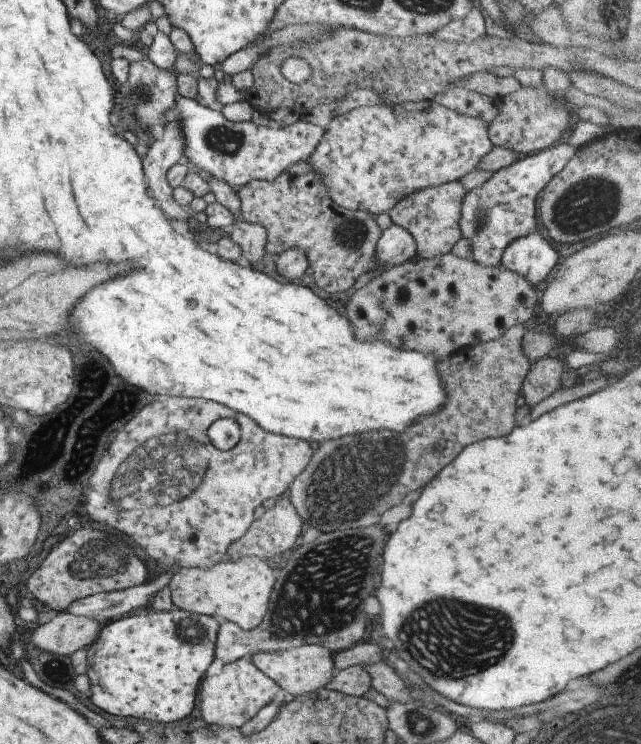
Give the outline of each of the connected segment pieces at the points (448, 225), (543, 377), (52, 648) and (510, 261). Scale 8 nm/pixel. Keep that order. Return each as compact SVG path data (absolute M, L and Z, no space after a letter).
M459 180L427 186L407 196L401 196L401 200L397 200L397 204L393 204L393 208L387 210L391 223L401 226L410 236L413 236L418 259L450 253L453 244L461 237L461 232L459 232L461 200L467 191Z
M544 356L533 361L521 388L526 406L531 408L551 395L559 387L561 370L567 368L558 358Z
M59 612L33 631L31 642L48 653L71 655L79 648L89 647L98 638L100 630L100 624L93 617Z
M537 230L533 234L515 238L507 244L501 254L500 266L505 270L517 272L531 286L541 284L553 270L558 255L549 242Z

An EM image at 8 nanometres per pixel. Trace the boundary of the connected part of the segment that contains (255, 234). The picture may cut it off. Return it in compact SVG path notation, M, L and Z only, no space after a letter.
M235 219L227 232L228 237L239 246L241 255L249 264L261 262L261 258L266 254L264 250L266 232L259 224Z

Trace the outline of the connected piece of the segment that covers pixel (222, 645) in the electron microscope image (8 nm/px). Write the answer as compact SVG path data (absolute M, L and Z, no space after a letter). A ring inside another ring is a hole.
M369 526L369 528L351 528L351 530L340 529L334 532L321 533L317 538L311 539L308 544L297 543L282 560L276 563L275 580L271 593L269 594L267 612L265 612L265 616L263 616L261 623L257 624L256 628L251 628L251 630L247 631L241 630L241 628L238 628L228 621L221 624L217 630L214 658L219 659L223 665L225 665L230 664L239 658L251 658L259 652L284 650L299 647L303 644L319 644L320 646L323 646L325 650L329 650L331 654L335 654L362 641L362 636L365 634L365 632L363 632L363 630L365 630L365 622L367 622L367 614L363 612L363 602L365 602L365 598L373 596L375 590L377 590L379 584L381 584L381 580L379 580L379 568L381 568L381 554L383 554L385 540L387 540L387 532L385 532L381 526ZM353 562L355 562L355 570L345 570L345 568L351 566Z

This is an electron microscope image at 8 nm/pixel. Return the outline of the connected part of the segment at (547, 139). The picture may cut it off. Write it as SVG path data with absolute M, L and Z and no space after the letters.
M519 86L515 92L503 96L501 112L486 126L486 134L492 146L509 148L517 157L523 157L562 141L574 123L573 116L564 107L559 95L549 94L537 88Z

